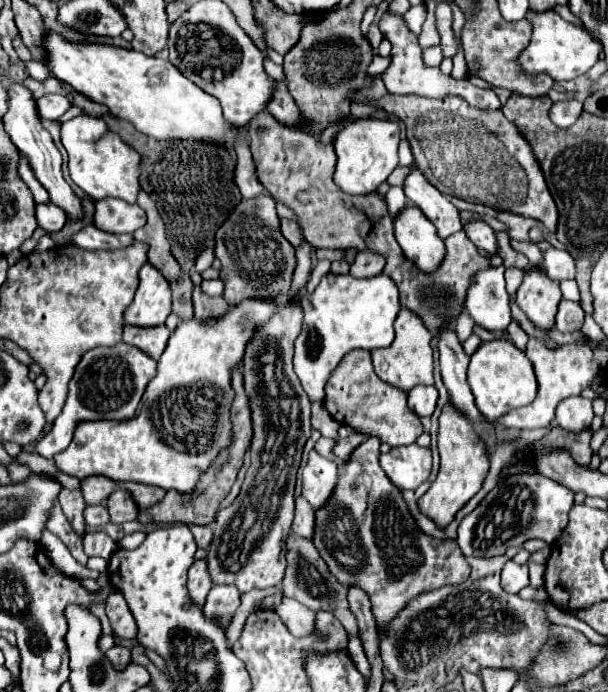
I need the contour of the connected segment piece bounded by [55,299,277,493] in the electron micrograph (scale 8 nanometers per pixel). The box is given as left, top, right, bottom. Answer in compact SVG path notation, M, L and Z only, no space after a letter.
M241 303L237 309L229 309L223 319L215 323L199 323L195 319L187 323L179 323L179 327L171 333L169 343L163 355L157 361L157 375L149 381L147 391L139 403L137 415L127 421L85 421L75 429L71 445L55 455L55 465L59 471L85 479L91 475L105 475L113 481L135 481L145 485L157 485L163 489L177 491L195 491L199 473L207 469L207 463L215 459L219 447L227 447L231 443L231 421L229 407L233 399L233 391L229 385L231 367L241 363L247 341L251 339L255 327L265 323L271 313L275 313L277 303Z

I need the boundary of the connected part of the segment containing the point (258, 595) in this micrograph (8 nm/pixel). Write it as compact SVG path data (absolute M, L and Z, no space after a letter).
M271 587L265 590L254 589L241 596L241 604L237 608L231 624L226 629L227 639L231 647L240 637L247 617L260 607L263 598L269 595L275 595L275 593L283 593L281 587Z

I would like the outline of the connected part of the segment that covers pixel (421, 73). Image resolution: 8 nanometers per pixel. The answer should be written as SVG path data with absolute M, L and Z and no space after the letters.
M383 13L381 33L393 45L393 49L391 49L391 65L383 73L383 81L385 81L385 87L387 87L389 93L395 93L395 95L421 95L421 97L431 97L431 99L443 99L443 97L449 97L449 95L457 95L457 97L465 99L465 95L463 95L463 79L443 75L439 69L423 65L417 37L411 35L411 31L407 31L401 17L391 17L391 15Z

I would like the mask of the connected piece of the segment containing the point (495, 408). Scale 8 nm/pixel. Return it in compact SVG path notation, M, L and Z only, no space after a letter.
M493 339L493 341L481 343L481 347L471 355L467 381L475 395L475 405L489 421L497 421L507 411L531 403L537 395L537 381L533 375L531 361L525 357L523 351L519 351L507 339Z

